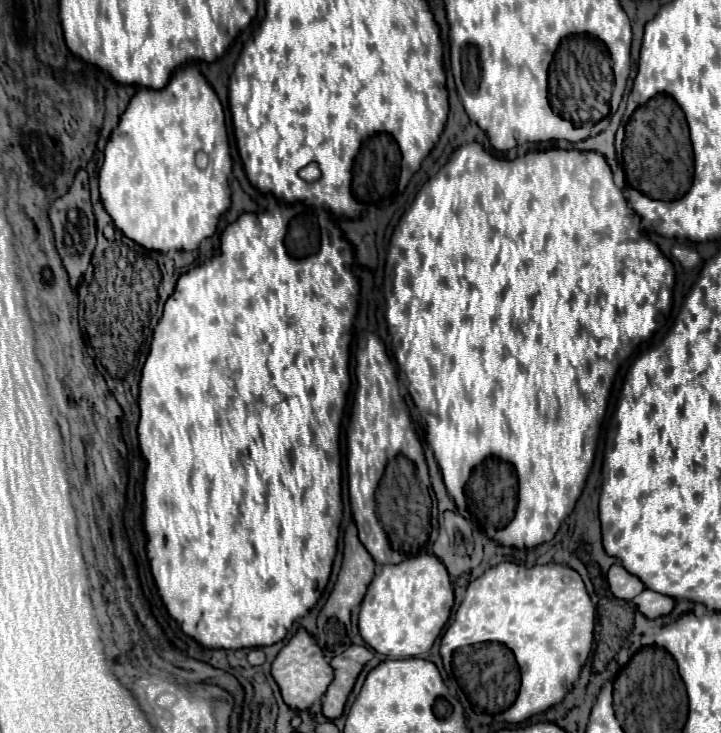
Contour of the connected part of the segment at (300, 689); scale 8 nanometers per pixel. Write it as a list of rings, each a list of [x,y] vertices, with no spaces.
[[[298,630],[296,636],[278,652],[276,660],[272,662],[272,676],[280,688],[282,700],[290,710],[308,710],[320,696],[324,696],[326,688],[332,682],[332,668],[322,656],[322,650],[316,642],[306,634],[306,630]]]

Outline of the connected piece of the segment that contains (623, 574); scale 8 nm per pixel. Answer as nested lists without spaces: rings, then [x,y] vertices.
[[[614,564],[606,578],[608,578],[610,592],[620,600],[632,600],[644,590],[644,584],[636,576],[628,574],[620,564]]]

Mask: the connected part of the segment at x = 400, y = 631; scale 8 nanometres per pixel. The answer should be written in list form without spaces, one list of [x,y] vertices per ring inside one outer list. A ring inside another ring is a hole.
[[[428,552],[409,556],[399,564],[387,564],[375,566],[375,576],[368,586],[368,592],[364,596],[364,602],[360,606],[358,614],[358,628],[364,642],[374,648],[376,652],[388,656],[388,658],[412,658],[426,654],[434,640],[440,636],[444,624],[450,618],[450,608],[454,604],[454,592],[448,578],[448,572],[444,564]]]

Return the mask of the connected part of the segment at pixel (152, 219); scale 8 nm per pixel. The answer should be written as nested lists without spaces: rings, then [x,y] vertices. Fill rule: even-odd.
[[[188,64],[186,68],[178,68],[178,72],[174,72],[170,78],[170,84],[160,92],[140,88],[130,100],[128,110],[122,114],[120,124],[112,132],[104,150],[104,164],[100,170],[100,198],[114,226],[138,246],[156,252],[190,252],[198,250],[202,240],[214,236],[220,216],[230,208],[230,172],[232,158],[228,150],[222,104],[200,70]],[[196,152],[208,154],[210,162],[206,170],[196,168]]]

